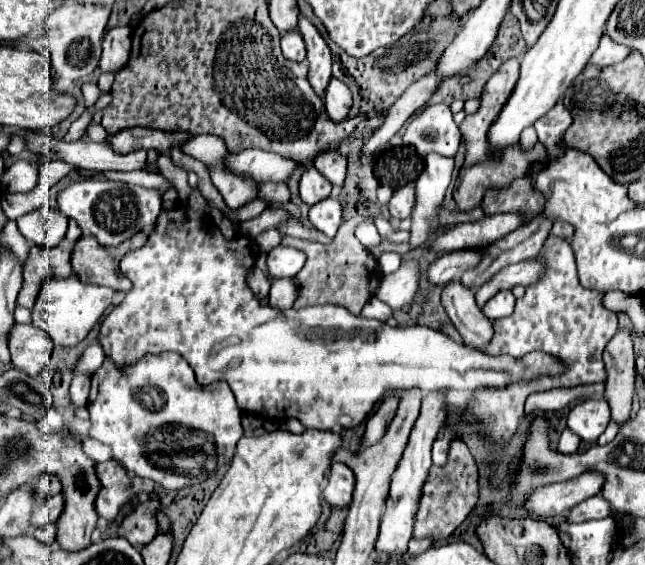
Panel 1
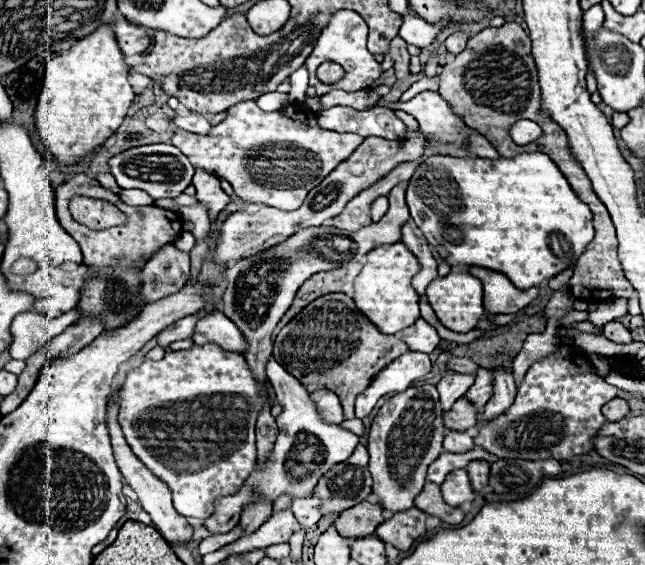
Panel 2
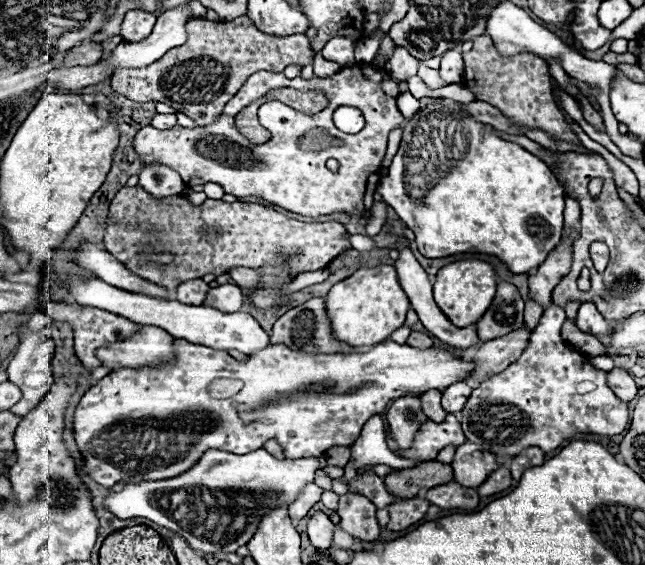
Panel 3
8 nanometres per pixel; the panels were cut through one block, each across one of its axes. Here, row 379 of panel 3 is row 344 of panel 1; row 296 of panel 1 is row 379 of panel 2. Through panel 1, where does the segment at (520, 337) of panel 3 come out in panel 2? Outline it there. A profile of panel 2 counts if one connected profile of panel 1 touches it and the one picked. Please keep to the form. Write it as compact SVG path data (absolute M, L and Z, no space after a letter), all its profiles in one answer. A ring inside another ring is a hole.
M448 374L444 376L436 388L440 392L440 404L444 410L450 410L452 404L466 394L466 390L472 386L474 374Z

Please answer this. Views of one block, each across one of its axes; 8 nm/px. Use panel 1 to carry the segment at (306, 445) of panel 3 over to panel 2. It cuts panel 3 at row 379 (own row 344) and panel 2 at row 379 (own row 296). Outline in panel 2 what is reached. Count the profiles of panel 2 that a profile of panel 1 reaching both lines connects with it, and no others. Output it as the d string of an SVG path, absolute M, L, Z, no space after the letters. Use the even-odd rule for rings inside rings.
M212 342L208 344L194 344L192 348L188 350L178 350L178 352L166 352L166 356L158 362L152 362L152 360L146 360L142 362L140 366L132 368L128 374L126 374L126 380L118 392L118 424L124 432L124 438L128 442L128 446L132 448L132 452L136 454L136 458L140 458L140 462L144 462L144 466L148 466L148 470L152 470L152 474L156 474L162 482L168 484L168 488L172 490L172 496L174 496L174 508L186 516L186 518L200 518L200 520L206 520L212 510L214 510L214 500L218 496L226 496L226 494L234 494L242 484L244 480L248 478L248 474L254 470L254 464L256 464L256 444L254 444L254 422L264 406L264 402L270 400L270 396L264 396L262 394L262 386L252 378L252 372L250 372L250 366L246 364L244 356L242 354L236 354L236 352L230 352L230 350L224 350Z

